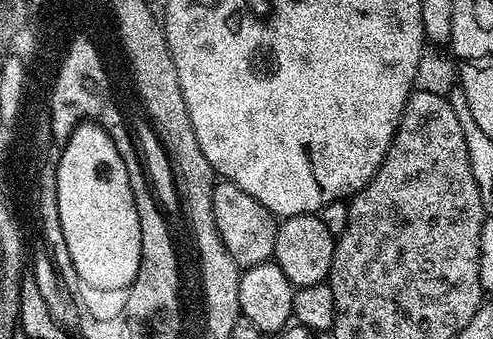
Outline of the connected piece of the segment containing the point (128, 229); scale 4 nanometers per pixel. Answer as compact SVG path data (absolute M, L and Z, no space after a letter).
M93 123L75 125L72 135L61 146L56 187L58 188L60 224L66 225L66 241L70 241L70 253L74 253L74 265L78 265L78 273L82 273L82 277L86 277L86 281L94 281L96 285L108 282L110 287L119 285L121 288L126 284L126 281L130 281L130 277L134 277L134 265L138 265L138 257L141 255L138 252L139 223L138 217L134 217L136 199L132 195L132 183L128 183L128 167L124 167L124 159L120 159L120 151L116 151L116 143L105 129L101 129L99 125Z

